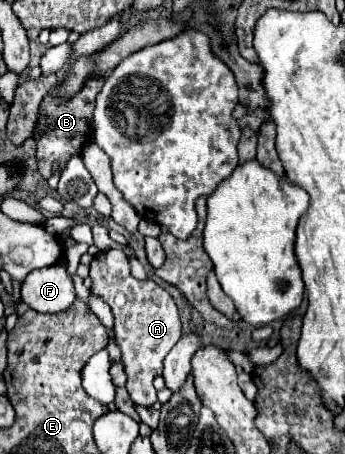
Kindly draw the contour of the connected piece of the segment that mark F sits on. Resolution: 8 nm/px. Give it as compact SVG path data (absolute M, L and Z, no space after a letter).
M64 266L32 270L22 282L22 300L36 312L58 314L74 302L74 286Z

